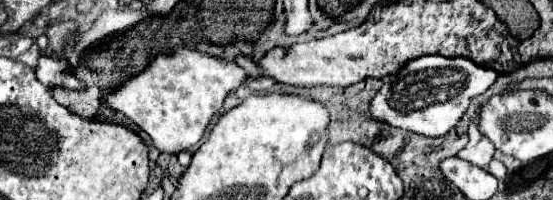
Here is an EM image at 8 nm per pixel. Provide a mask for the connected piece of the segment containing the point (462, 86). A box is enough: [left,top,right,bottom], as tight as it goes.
[369,54,499,138]

